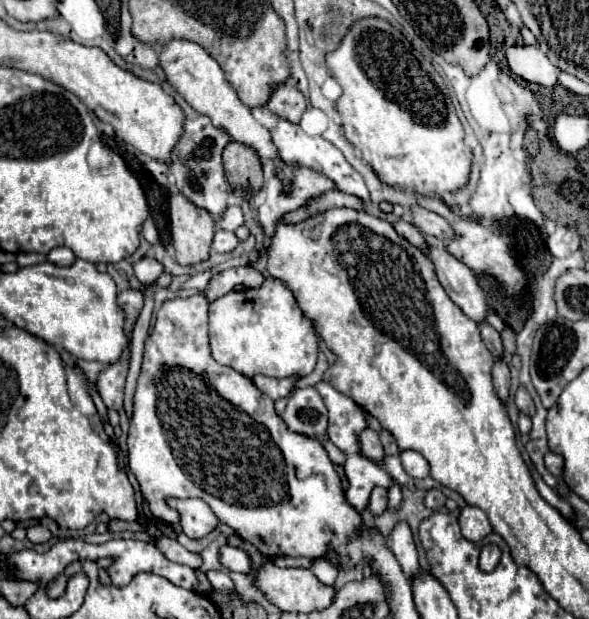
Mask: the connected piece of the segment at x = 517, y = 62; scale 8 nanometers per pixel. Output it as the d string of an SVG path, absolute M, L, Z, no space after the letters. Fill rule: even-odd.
M514 45L506 49L506 59L510 69L524 81L544 87L554 87L558 83L558 67L548 61L538 46Z

